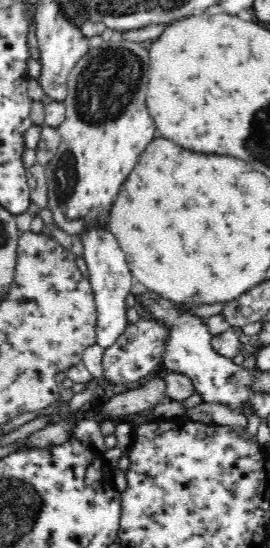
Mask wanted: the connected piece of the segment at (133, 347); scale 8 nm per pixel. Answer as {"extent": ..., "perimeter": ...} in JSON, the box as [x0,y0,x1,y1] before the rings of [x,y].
{"extent":[101,317,167,387],"perimeter":[[[142,317],[134,324],[129,323],[115,343],[104,348],[101,377],[115,386],[134,387],[141,382],[141,379],[160,367],[165,337],[167,337],[167,328],[155,320]]]}

